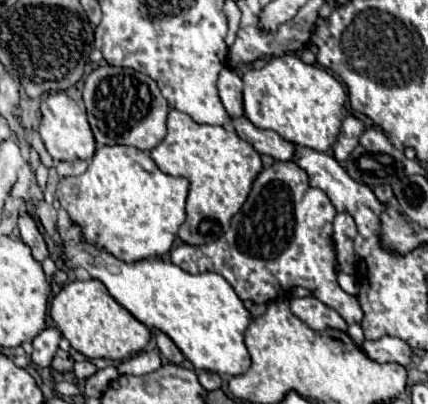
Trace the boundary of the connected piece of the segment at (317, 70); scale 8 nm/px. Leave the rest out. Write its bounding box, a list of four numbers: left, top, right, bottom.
[244,53,344,151]

